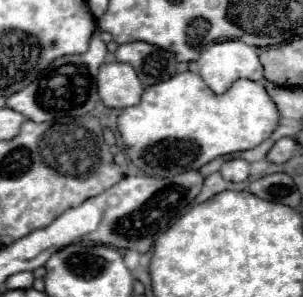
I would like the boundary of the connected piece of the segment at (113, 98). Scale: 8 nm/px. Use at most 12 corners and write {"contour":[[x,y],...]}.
{"contour":[[133,66],[99,68],[99,98],[109,108],[141,100],[143,84]]}

